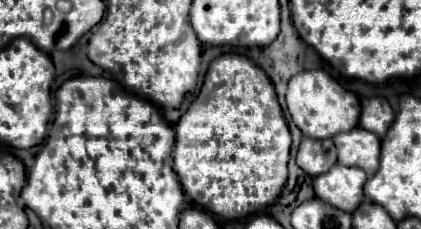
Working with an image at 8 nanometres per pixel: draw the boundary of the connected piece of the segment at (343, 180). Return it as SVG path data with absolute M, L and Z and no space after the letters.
M334 165L328 173L314 177L314 193L332 207L352 213L362 201L364 183L366 173L362 169Z

